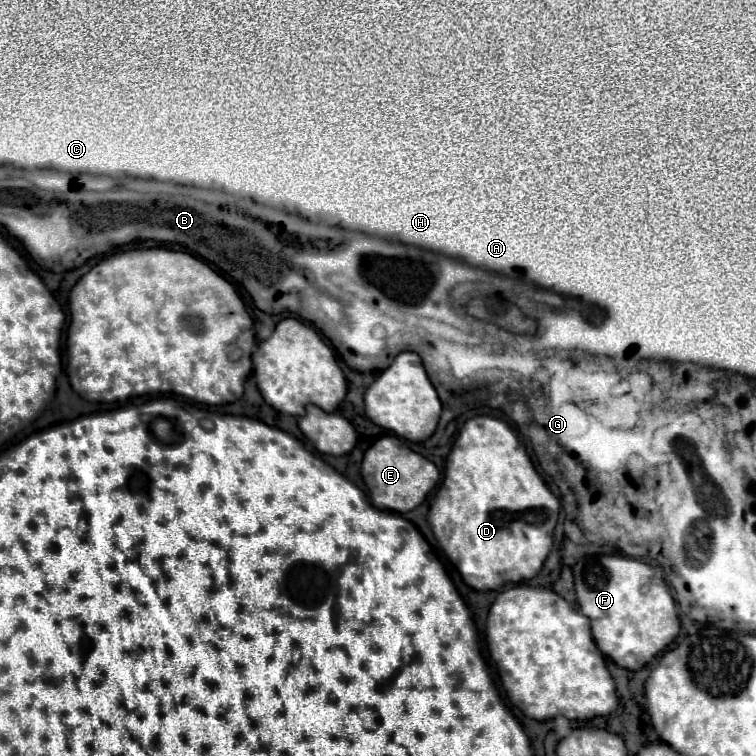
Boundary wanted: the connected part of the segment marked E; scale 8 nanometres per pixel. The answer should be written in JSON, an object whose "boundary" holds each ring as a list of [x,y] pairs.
{"boundary":[[[394,435],[380,437],[366,453],[362,461],[362,479],[370,491],[370,499],[374,507],[384,509],[384,511],[396,511],[396,513],[408,513],[414,507],[418,507],[424,497],[434,489],[438,483],[440,471],[432,461],[426,457],[414,453],[408,449],[402,439]]]}

